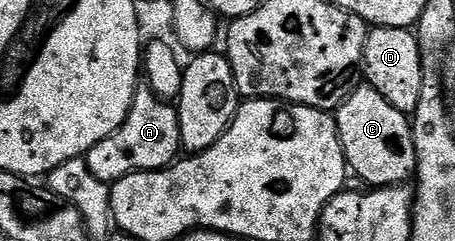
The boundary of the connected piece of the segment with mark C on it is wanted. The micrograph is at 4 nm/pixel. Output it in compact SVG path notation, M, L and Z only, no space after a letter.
M359 85L338 108L336 118L346 166L366 182L363 184L371 188L396 187L415 178L418 162L411 120L400 109L392 109L374 87Z

